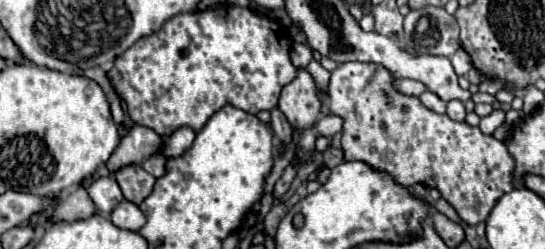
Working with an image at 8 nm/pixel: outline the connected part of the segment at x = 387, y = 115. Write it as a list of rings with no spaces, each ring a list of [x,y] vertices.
[[[351,60],[337,64],[337,68],[331,72],[327,98],[331,114],[343,118],[341,146],[345,160],[371,162],[371,166],[379,166],[379,170],[395,174],[395,178],[399,178],[399,182],[409,188],[421,182],[431,188],[437,188],[467,224],[485,222],[497,200],[513,188],[511,156],[507,154],[505,142],[483,134],[477,126],[451,120],[447,114],[431,112],[427,106],[421,104],[419,96],[405,96],[403,92],[399,92],[393,84],[395,80],[397,78],[393,76],[393,72],[375,62]]]

